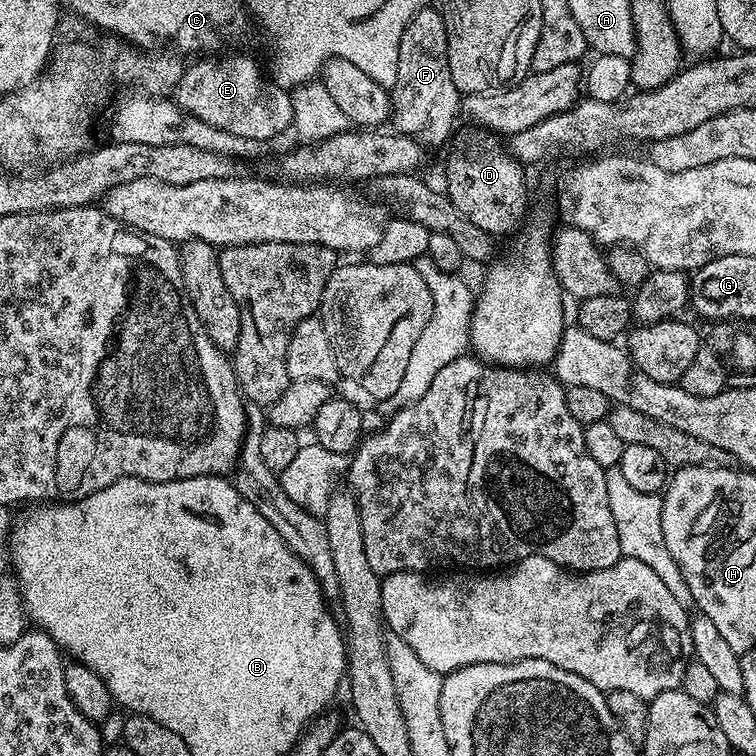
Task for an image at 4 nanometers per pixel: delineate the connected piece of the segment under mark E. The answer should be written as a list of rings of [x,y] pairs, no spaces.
[[[244,56],[241,60],[224,60],[221,64],[211,64],[211,59],[200,58],[197,64],[188,64],[185,67],[182,78],[176,83],[174,89],[174,100],[180,108],[190,116],[196,116],[202,122],[214,126],[218,130],[226,130],[238,138],[250,138],[267,142],[275,136],[280,136],[289,131],[292,126],[292,97],[290,92],[284,88],[279,88],[275,82],[269,78],[251,60]]]

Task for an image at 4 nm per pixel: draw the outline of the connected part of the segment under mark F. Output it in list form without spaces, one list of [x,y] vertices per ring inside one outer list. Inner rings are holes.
[[[425,6],[420,8],[406,22],[406,30],[402,30],[402,42],[398,46],[398,78],[390,90],[390,120],[395,131],[401,136],[409,136],[417,143],[425,146],[440,144],[448,135],[453,135],[452,127],[456,124],[456,112],[461,111],[462,94],[454,86],[448,61],[448,43],[446,42],[446,22],[443,11],[439,7]]]

